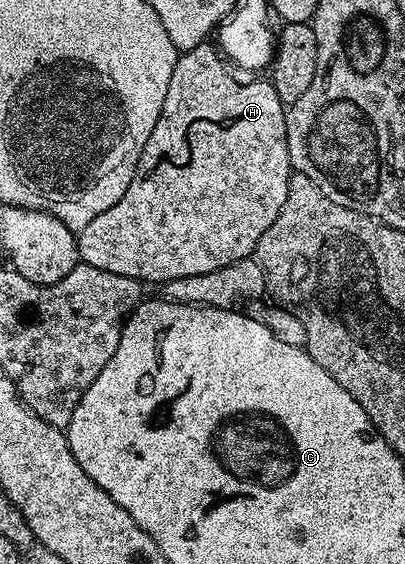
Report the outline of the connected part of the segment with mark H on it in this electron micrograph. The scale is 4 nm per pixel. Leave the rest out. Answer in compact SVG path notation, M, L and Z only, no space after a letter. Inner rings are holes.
M208 43L196 45L177 56L176 66L170 75L170 87L166 87L166 103L162 103L162 115L158 115L158 123L154 123L154 131L150 131L150 139L146 139L146 147L142 147L136 174L130 187L126 187L126 195L122 195L122 199L118 199L110 211L94 215L94 219L90 219L90 223L78 231L76 246L80 252L79 260L83 264L98 267L98 271L133 277L141 283L163 283L170 279L186 279L186 275L206 275L206 271L218 271L218 267L226 267L241 261L243 257L252 257L266 227L278 219L278 211L282 211L282 203L286 203L286 191L294 172L286 147L286 106L278 99L278 91L274 91L271 80L248 81L245 85L235 81L224 66L225 58L210 46Z

